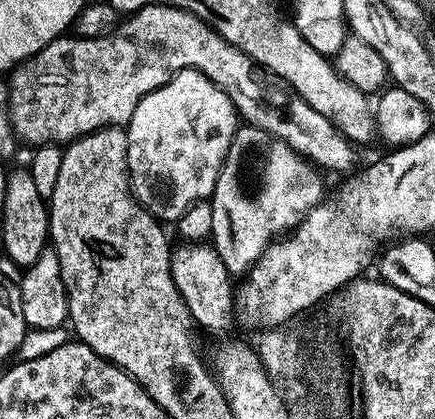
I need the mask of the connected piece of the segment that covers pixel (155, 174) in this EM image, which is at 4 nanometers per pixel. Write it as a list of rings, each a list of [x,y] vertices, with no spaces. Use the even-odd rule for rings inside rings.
[[[193,68],[171,73],[168,82],[151,94],[144,95],[140,104],[136,104],[136,112],[132,112],[125,127],[124,170],[128,175],[128,186],[133,197],[163,223],[177,223],[192,203],[209,199],[213,195],[220,168],[239,125],[238,111],[217,82]]]

